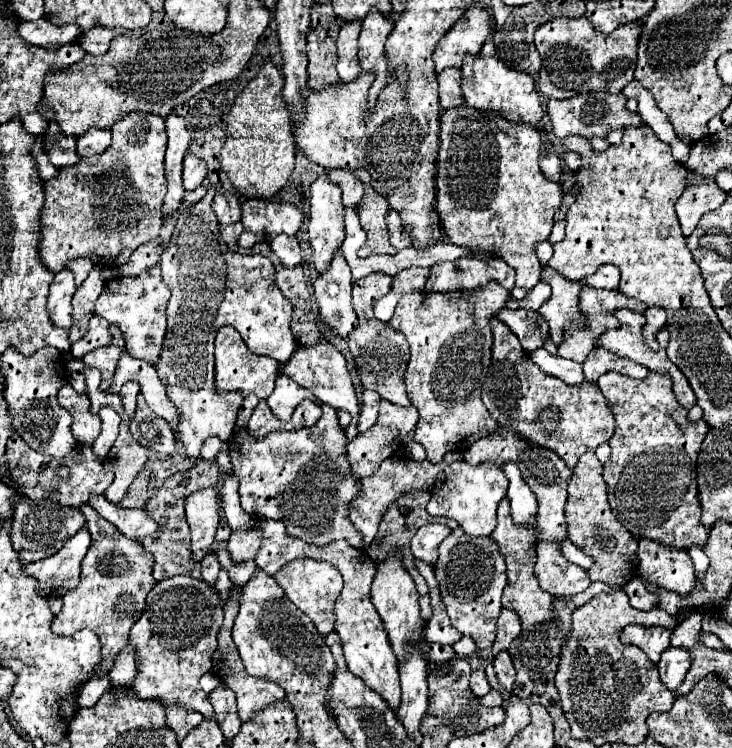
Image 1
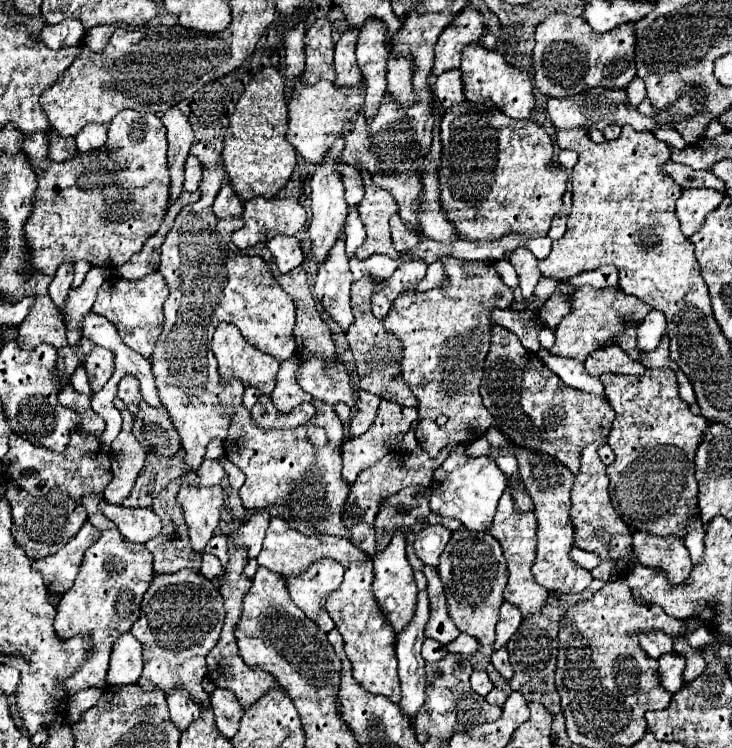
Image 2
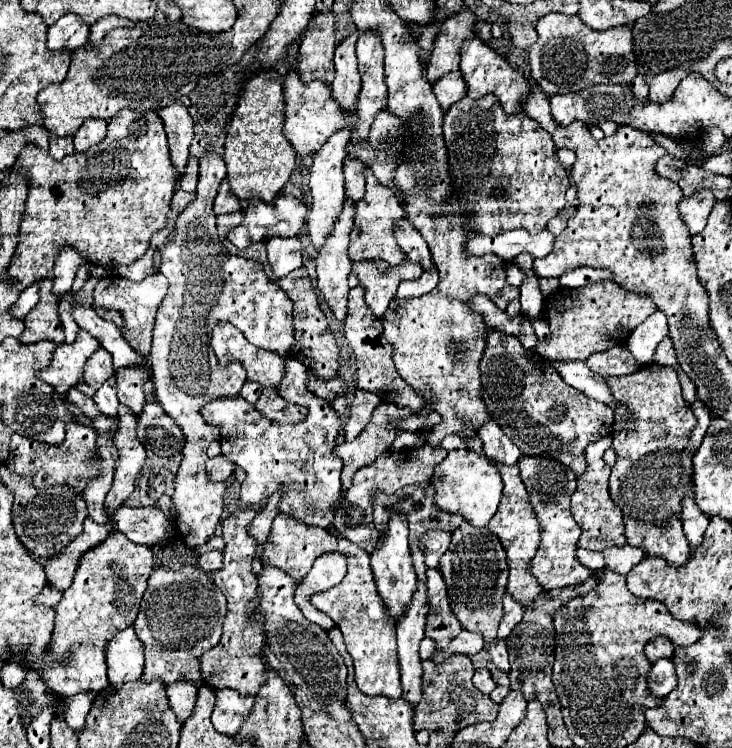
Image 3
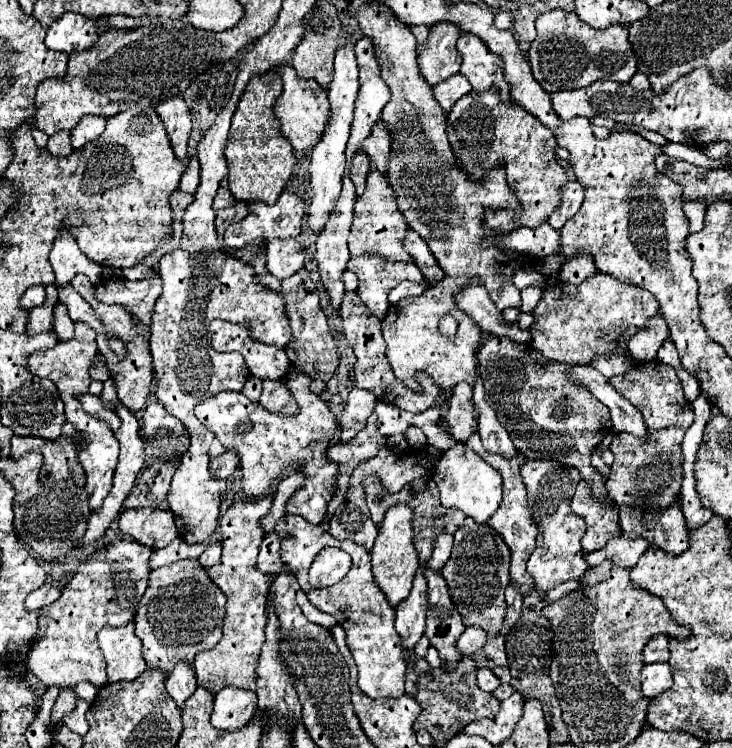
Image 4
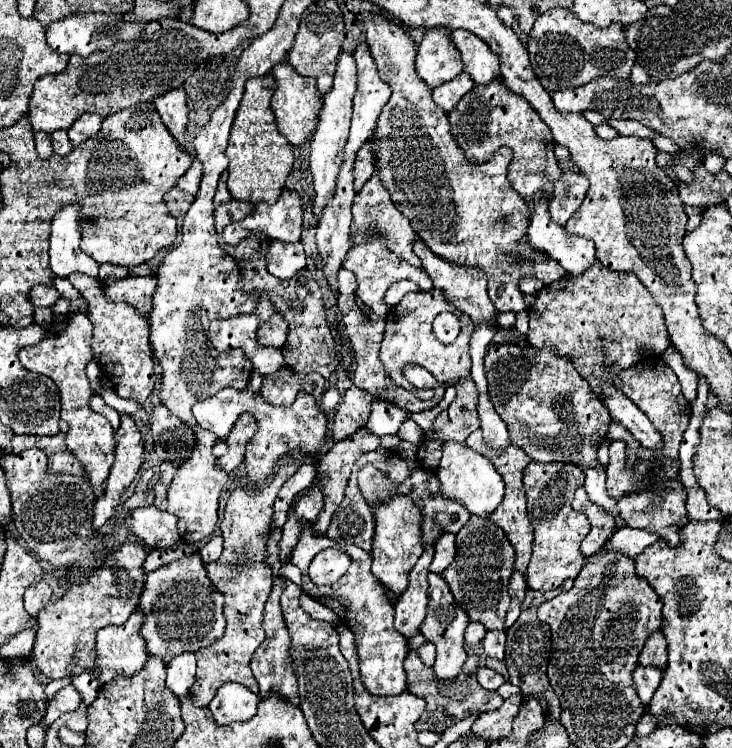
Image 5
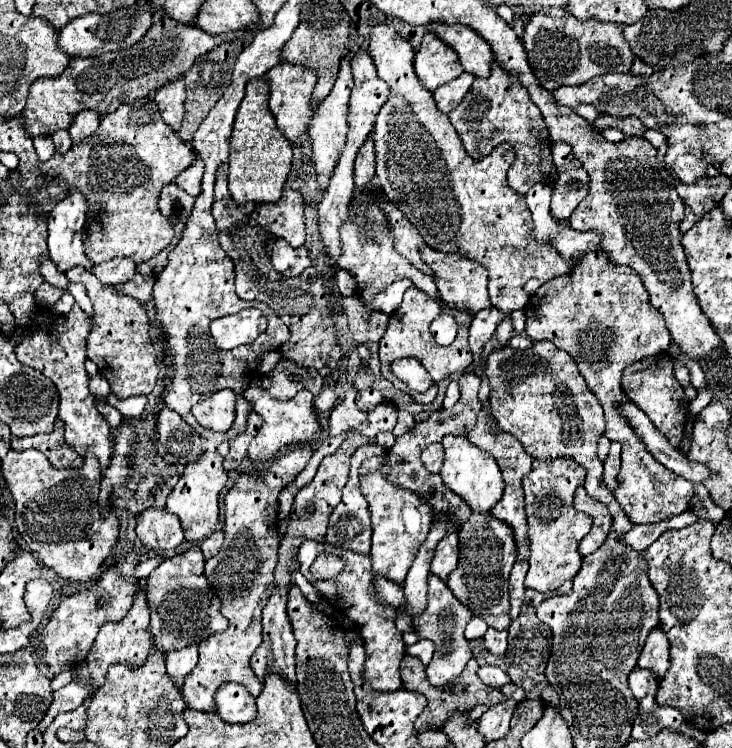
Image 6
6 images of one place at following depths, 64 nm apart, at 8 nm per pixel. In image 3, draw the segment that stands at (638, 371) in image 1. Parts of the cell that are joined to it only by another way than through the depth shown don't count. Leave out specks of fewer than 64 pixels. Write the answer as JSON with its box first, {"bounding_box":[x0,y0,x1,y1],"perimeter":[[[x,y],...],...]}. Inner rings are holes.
{"bounding_box":[586,346,640,378],"perimeter":[[[614,346],[606,352],[596,352],[586,360],[586,366],[604,378],[632,374],[640,368],[626,346]]]}

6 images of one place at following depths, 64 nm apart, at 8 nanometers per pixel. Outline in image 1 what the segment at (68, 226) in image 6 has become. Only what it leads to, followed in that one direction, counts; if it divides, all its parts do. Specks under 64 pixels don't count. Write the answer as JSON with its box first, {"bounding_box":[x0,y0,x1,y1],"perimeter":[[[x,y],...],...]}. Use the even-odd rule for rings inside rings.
{"bounding_box":[47,270,76,328],"perimeter":[[[62,270],[60,274],[54,276],[47,298],[50,320],[54,325],[60,326],[58,322],[64,320],[64,328],[70,328],[70,324],[72,324],[70,300],[74,296],[74,292],[76,292],[76,286],[74,286],[74,276],[70,270]]]}

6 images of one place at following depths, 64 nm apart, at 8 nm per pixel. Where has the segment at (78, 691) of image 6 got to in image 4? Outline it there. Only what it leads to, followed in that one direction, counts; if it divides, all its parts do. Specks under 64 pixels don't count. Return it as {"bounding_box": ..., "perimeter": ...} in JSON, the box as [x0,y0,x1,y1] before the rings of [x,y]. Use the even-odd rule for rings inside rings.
{"bounding_box":[52,690,76,722],"perimeter":[[[60,690],[58,700],[56,700],[54,708],[52,708],[52,722],[60,722],[64,714],[68,714],[68,712],[74,710],[74,706],[76,706],[76,694],[74,694],[74,690],[70,690],[70,692]]]}

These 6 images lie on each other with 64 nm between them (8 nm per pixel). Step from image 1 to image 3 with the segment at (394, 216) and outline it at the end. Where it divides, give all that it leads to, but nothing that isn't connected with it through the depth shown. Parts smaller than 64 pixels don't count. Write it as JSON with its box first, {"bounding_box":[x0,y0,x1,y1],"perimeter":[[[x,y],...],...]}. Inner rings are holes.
{"bounding_box":[394,218,432,270],"perimeter":[[[406,218],[402,222],[396,222],[394,236],[396,236],[400,250],[406,254],[406,258],[410,258],[412,262],[418,262],[424,270],[428,270],[432,266],[432,258],[430,258],[426,240],[420,236],[420,232],[414,230],[414,226]]]}

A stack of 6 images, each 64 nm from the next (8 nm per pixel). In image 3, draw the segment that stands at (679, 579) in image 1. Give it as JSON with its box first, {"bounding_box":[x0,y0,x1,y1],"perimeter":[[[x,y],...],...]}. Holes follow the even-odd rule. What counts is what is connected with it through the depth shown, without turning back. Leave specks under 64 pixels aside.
{"bounding_box":[626,516,690,566],"perimeter":[[[672,516],[672,520],[668,520],[668,528],[626,520],[626,538],[628,544],[644,548],[646,556],[660,556],[672,566],[682,566],[690,560],[690,546],[686,542],[682,520],[678,516]]]}

